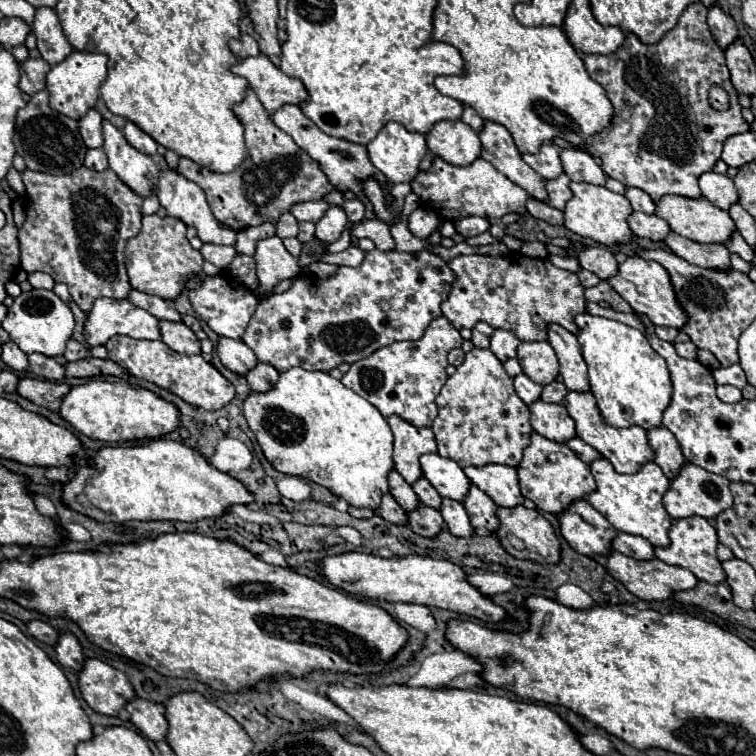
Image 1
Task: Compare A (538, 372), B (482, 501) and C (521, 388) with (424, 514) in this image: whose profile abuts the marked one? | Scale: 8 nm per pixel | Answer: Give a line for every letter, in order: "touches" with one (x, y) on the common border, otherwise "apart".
A: apart
B: apart
C: apart

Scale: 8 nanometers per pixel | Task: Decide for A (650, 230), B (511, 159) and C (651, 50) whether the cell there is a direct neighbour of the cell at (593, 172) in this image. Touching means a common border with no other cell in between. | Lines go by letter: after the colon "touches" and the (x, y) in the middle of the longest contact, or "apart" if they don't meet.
A: apart
B: apart
C: touches (578, 148)

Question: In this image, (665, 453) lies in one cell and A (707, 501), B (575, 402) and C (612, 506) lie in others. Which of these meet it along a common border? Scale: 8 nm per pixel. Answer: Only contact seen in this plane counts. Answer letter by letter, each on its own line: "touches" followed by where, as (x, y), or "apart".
A: touches (679, 470)
B: touches (649, 446)
C: touches (661, 470)

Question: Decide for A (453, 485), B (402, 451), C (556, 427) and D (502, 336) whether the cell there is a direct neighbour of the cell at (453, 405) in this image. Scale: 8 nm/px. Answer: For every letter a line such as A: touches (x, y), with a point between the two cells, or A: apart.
A: touches (450, 459)
B: touches (434, 438)
C: touches (529, 418)
D: touches (495, 355)

